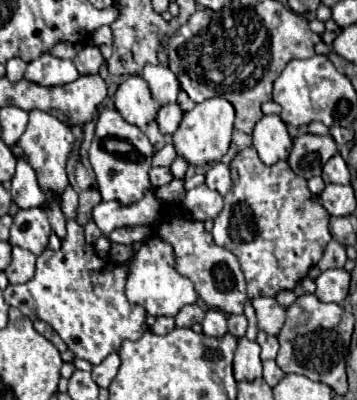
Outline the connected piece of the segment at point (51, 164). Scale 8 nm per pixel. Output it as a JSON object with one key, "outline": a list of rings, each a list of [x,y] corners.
{"outline":[[[32,109],[30,111],[30,123],[24,131],[24,135],[20,137],[20,147],[24,149],[26,157],[28,157],[28,163],[32,165],[32,169],[36,171],[38,175],[38,181],[42,185],[42,189],[48,193],[62,193],[68,185],[68,175],[66,175],[66,161],[68,161],[68,155],[74,147],[74,133],[72,133],[72,127],[68,123],[62,123],[58,117],[46,113],[46,111],[38,111],[38,109]]]}

